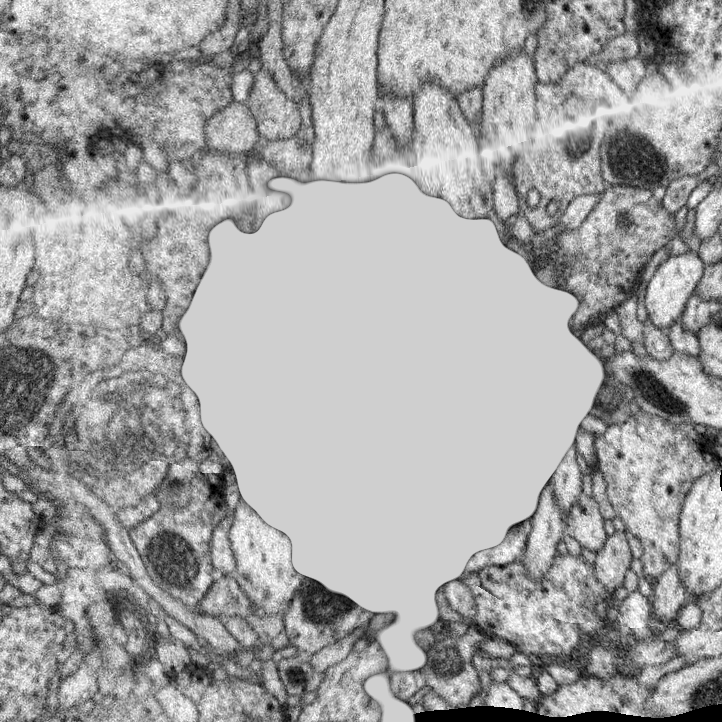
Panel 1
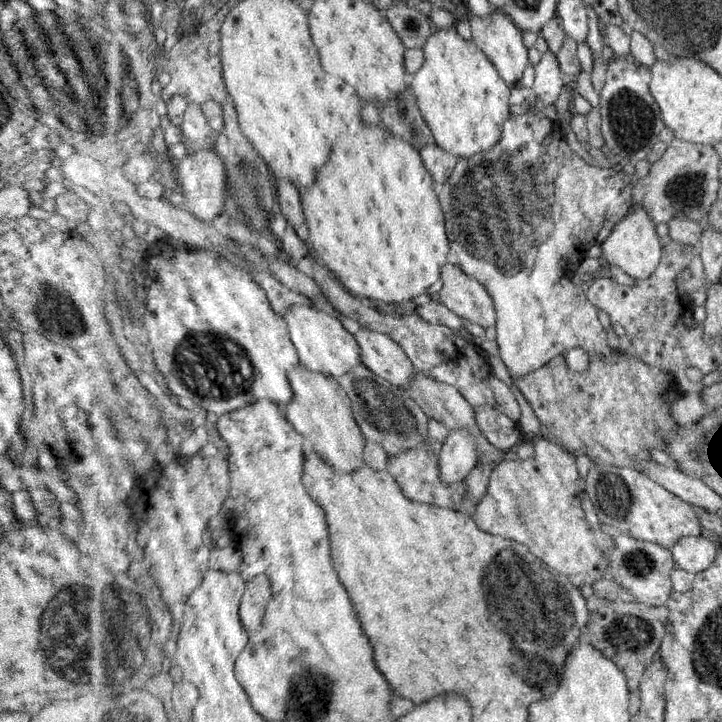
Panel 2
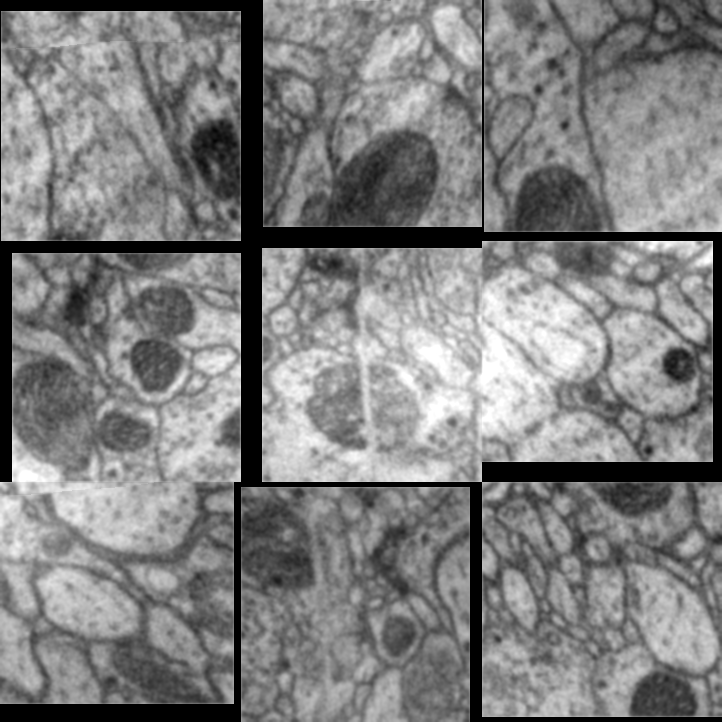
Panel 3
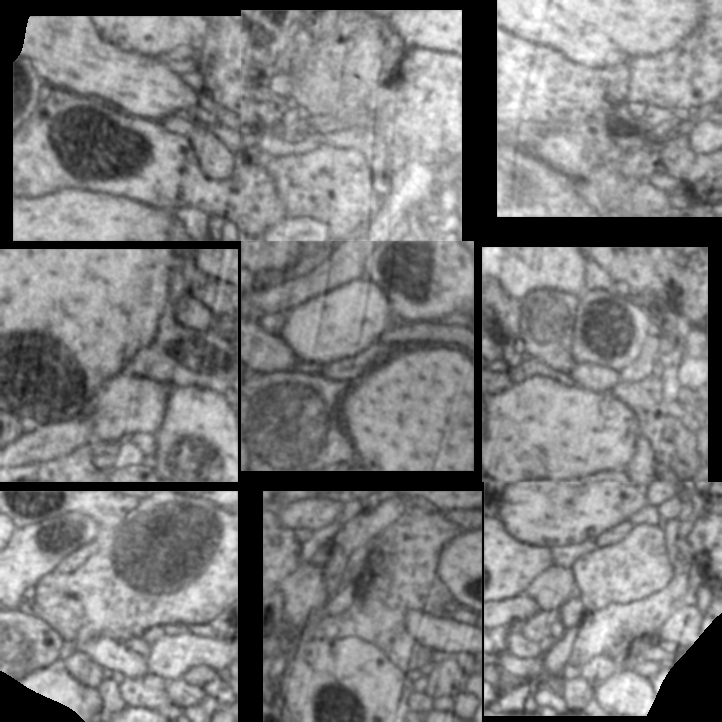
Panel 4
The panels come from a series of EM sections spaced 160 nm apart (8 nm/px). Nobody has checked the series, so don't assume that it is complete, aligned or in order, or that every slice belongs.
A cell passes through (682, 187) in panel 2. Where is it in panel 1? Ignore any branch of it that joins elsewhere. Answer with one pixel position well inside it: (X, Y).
(646, 466)

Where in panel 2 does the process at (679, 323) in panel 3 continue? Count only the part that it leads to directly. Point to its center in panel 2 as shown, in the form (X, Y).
(501, 39)

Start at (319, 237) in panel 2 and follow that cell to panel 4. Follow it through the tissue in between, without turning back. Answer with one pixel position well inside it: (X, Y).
(422, 420)

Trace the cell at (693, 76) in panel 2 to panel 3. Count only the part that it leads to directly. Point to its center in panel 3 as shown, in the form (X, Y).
(676, 626)

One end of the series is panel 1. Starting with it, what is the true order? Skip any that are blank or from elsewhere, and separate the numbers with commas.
1, 4, 3, 2

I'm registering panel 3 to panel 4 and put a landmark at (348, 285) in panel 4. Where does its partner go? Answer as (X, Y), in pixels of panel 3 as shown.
(67, 630)

